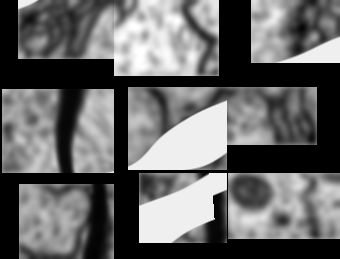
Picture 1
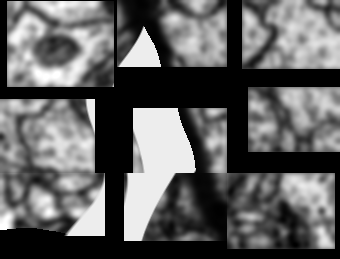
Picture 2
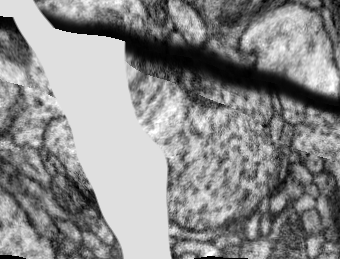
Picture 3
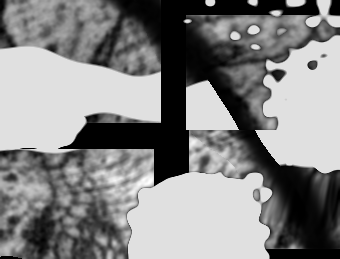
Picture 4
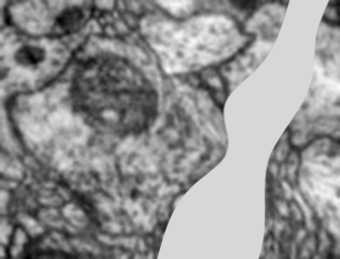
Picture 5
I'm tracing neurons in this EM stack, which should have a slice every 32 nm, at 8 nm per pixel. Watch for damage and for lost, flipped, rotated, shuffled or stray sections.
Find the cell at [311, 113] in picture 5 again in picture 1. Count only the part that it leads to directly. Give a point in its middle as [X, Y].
[157, 54]

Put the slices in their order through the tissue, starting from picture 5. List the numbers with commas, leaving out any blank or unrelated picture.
5, 1, 2, 4, 3

